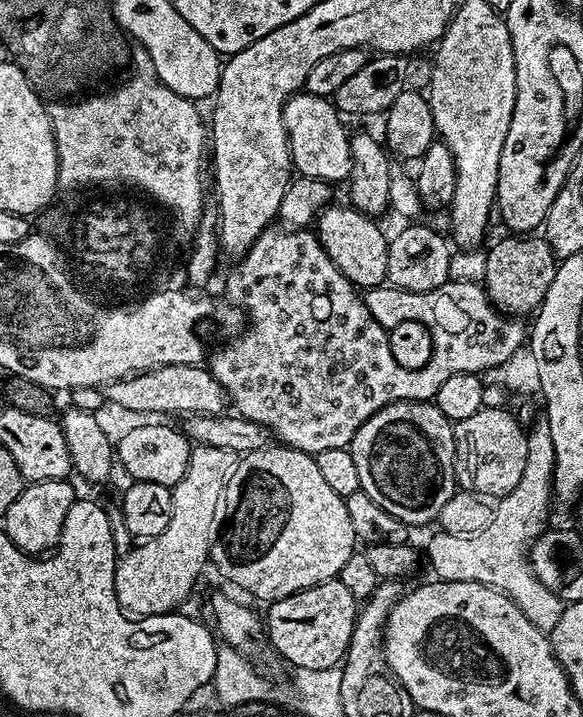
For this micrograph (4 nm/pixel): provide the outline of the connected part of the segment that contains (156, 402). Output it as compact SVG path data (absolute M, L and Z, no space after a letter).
M200 364L158 366L148 372L137 372L134 376L112 380L103 385L102 391L105 401L110 403L118 403L129 410L168 414L172 418L219 416L230 404L218 378L214 378L214 374Z

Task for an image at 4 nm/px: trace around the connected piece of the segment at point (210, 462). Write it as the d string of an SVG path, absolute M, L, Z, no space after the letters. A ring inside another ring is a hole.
M196 444L190 454L190 462L186 474L182 474L182 478L174 487L172 487L172 513L170 514L170 523L166 525L166 530L162 530L162 534L151 536L150 539L137 543L129 550L125 556L119 557L116 561L116 573L114 574L114 594L118 598L120 607L133 617L141 616L157 616L158 614L166 614L167 612L177 611L181 607L180 603L187 598L192 592L192 587L196 584L196 579L204 572L204 564L209 563L212 555L212 547L216 541L216 536L220 533L220 517L224 511L224 491L230 482L230 478L234 474L236 467L240 465L240 456L234 450L222 450L222 446L206 446L205 444Z

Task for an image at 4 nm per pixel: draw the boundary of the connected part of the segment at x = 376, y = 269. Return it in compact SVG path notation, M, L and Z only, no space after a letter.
M351 206L343 207L325 208L315 221L315 231L319 235L330 262L334 262L334 266L342 270L342 274L348 281L360 290L377 288L388 278L386 258L388 257L389 237L384 236L383 230L376 225L379 223L373 217L362 214L357 208Z

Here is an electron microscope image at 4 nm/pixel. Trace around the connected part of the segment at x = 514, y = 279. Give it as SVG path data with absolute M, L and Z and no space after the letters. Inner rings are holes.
M510 234L486 252L486 270L482 281L489 299L498 310L510 316L533 313L543 302L554 280L558 258L545 237L536 234Z

